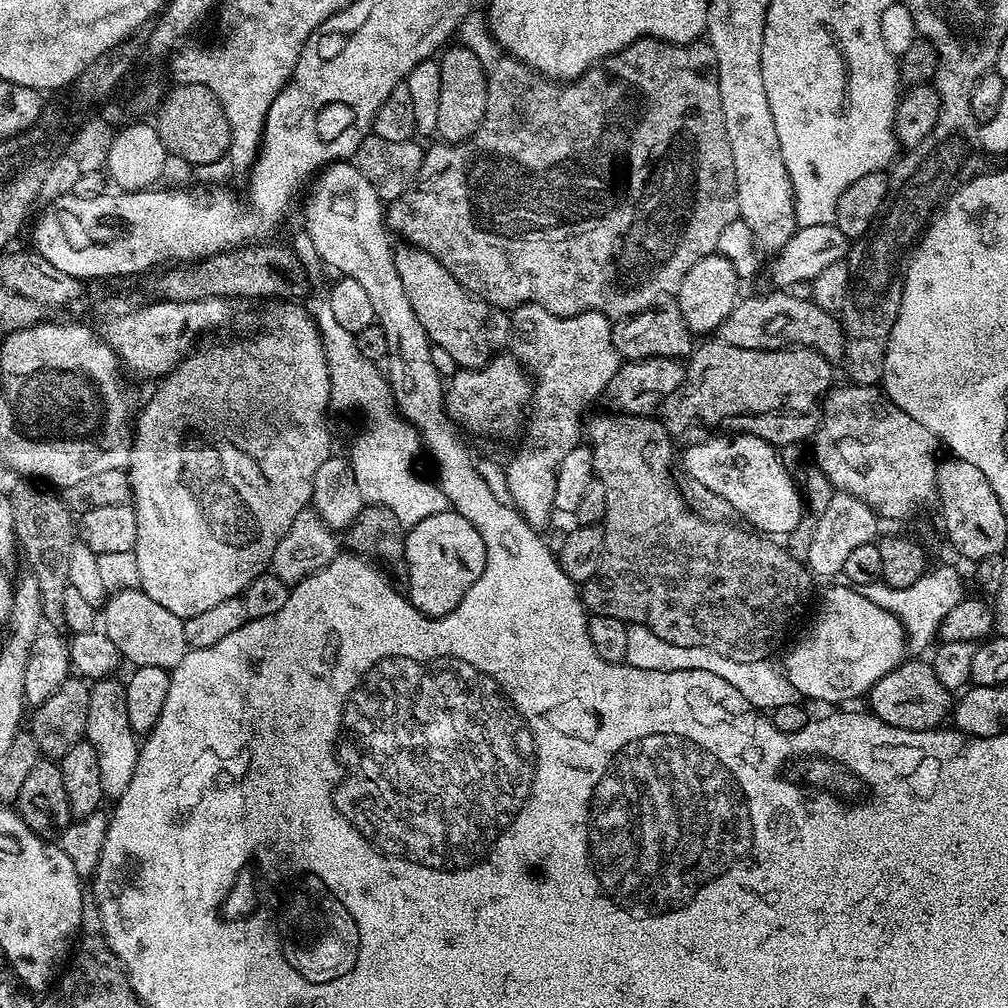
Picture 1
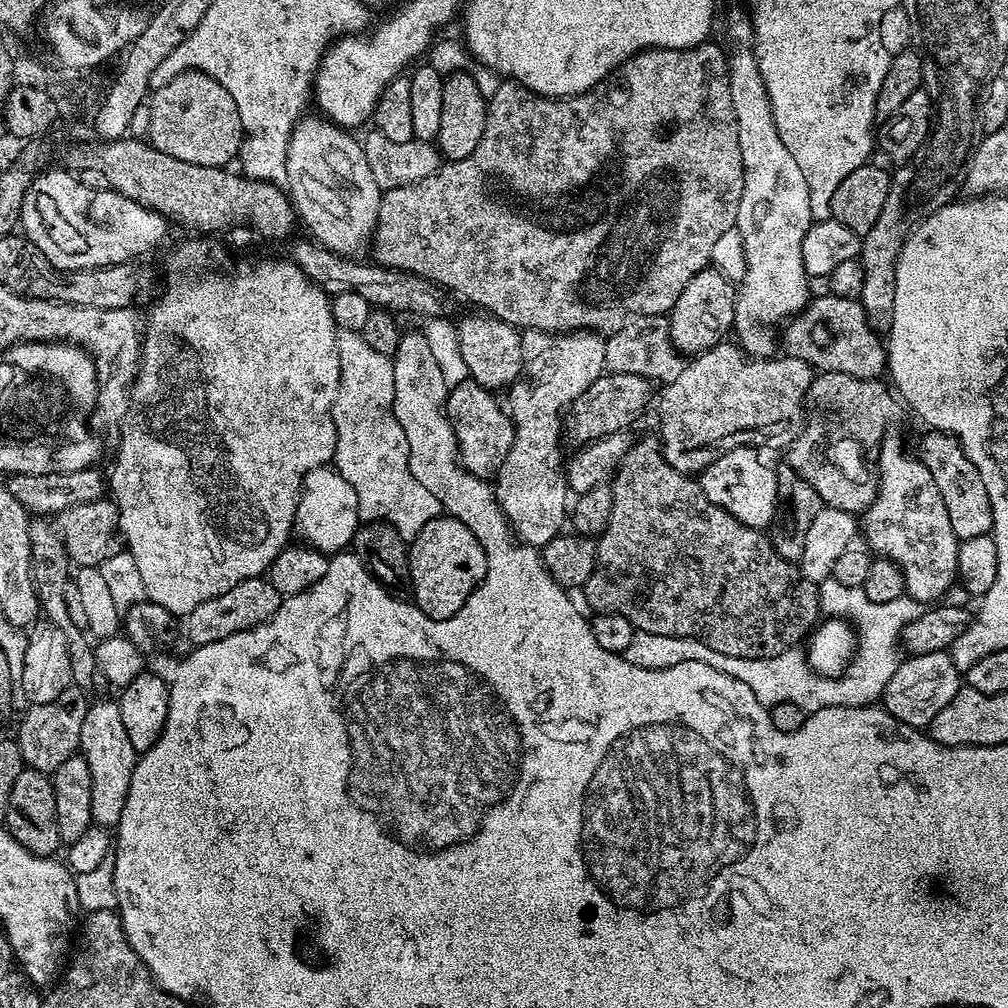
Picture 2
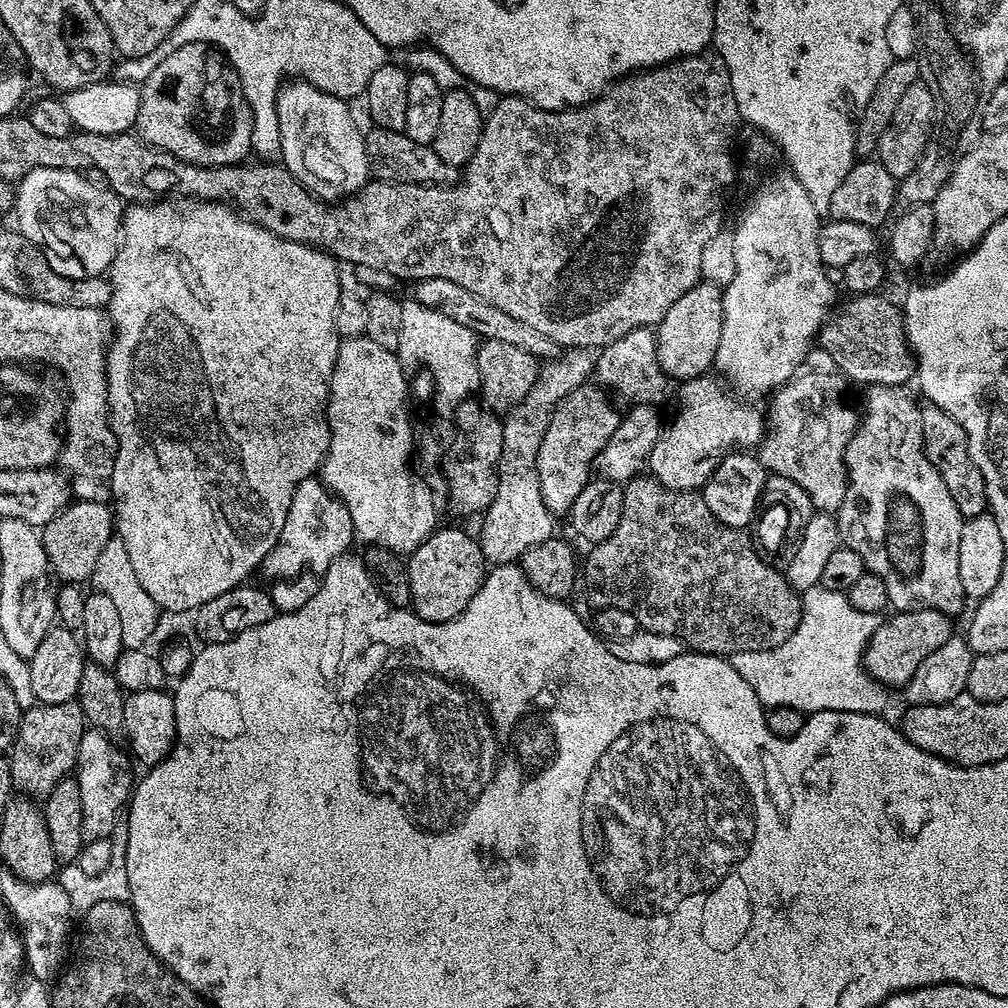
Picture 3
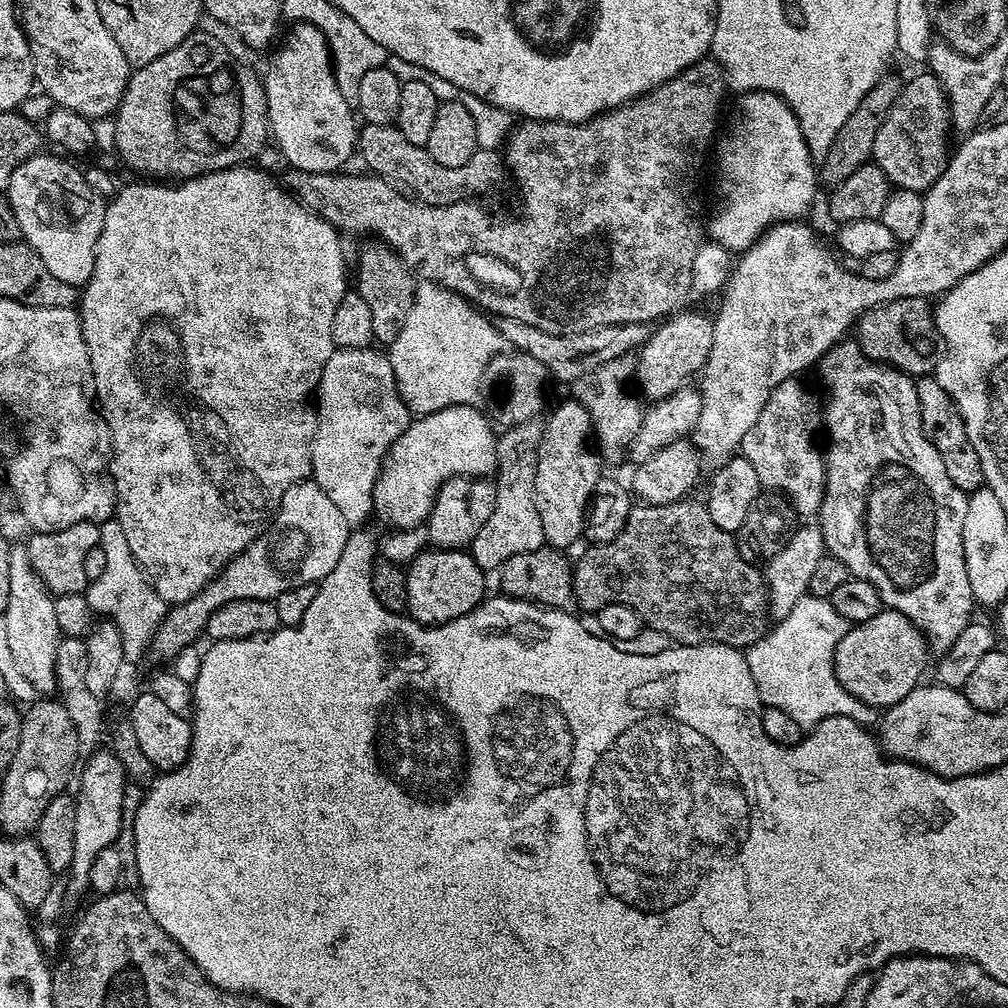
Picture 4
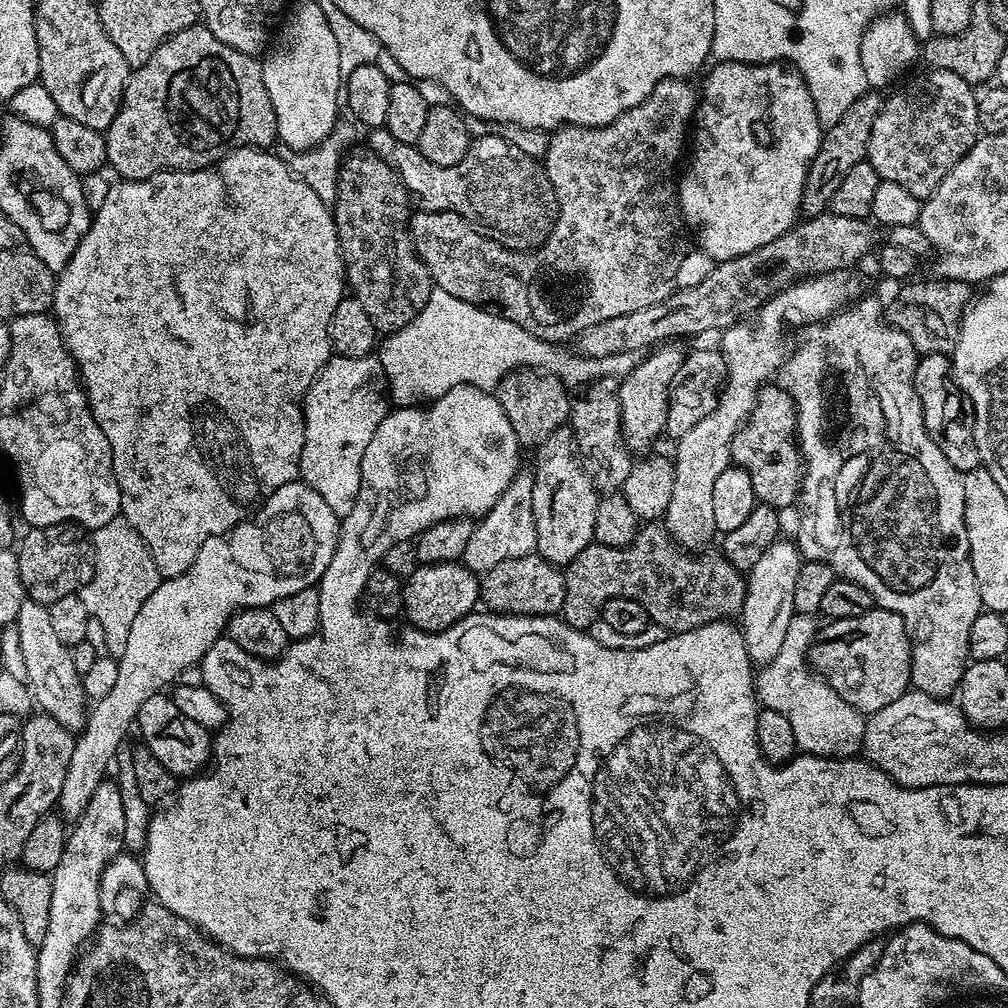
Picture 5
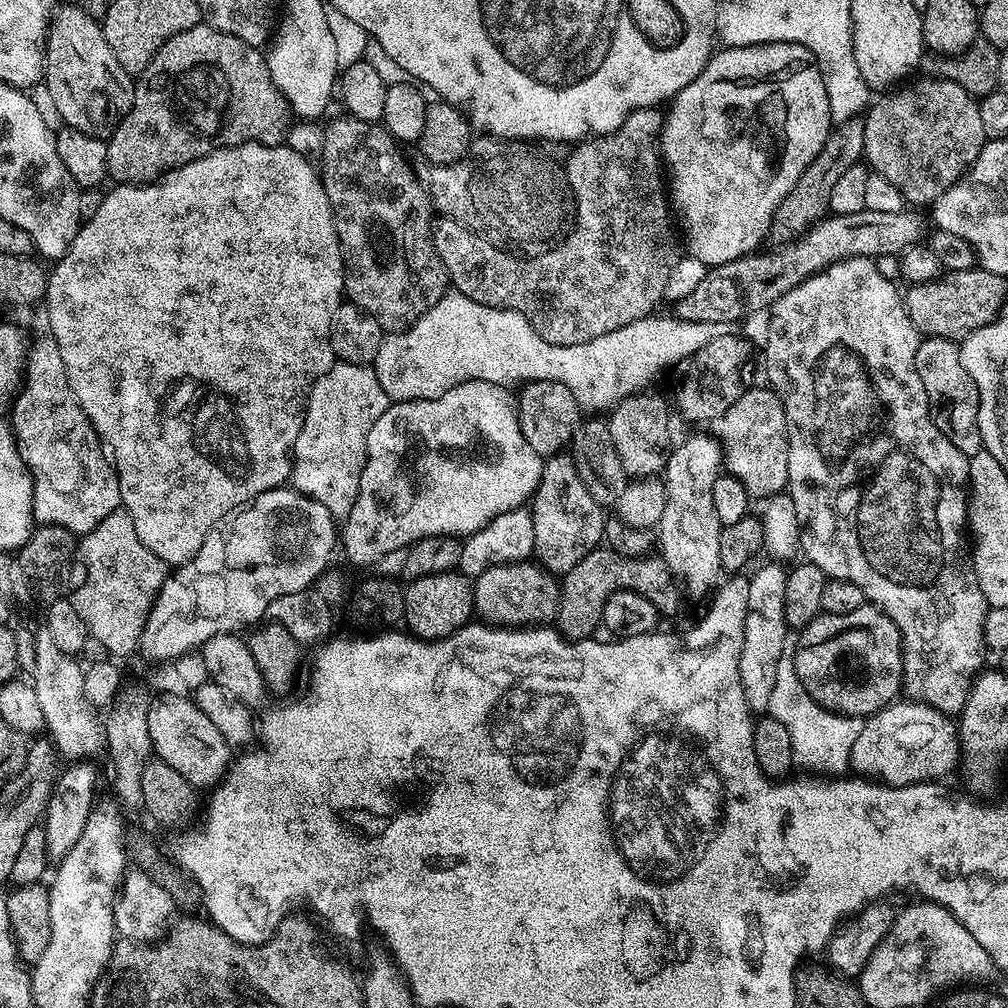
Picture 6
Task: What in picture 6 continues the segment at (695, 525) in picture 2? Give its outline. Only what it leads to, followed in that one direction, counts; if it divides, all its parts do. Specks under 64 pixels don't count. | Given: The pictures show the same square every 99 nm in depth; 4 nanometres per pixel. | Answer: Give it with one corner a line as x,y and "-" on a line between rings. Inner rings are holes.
607,546
595,548
574,570
562,578
560,584
560,605
554,621
561,636
569,642
589,639
604,619
604,607
615,592
637,592
650,602
665,617
672,616
682,601
682,592
677,581
663,559
633,558
613,552

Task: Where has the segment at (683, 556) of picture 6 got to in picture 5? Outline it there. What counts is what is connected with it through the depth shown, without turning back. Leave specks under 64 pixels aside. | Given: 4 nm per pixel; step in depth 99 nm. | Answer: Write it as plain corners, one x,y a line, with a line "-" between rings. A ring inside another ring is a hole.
842,271
801,278
783,288
777,296
770,297
751,316
723,329
719,337
719,351
722,353
723,367
724,364
728,367
728,381
725,384
723,381
719,389
714,410
710,410
702,422
694,422
694,426
690,426
690,430
675,441
674,494
670,494
670,506
664,511
662,520
680,547
700,550
711,545
708,543
712,536
717,535
714,526
714,481
722,470
732,464
732,440
736,431
750,418
761,387
769,383
784,364
784,323
800,322
811,326
839,312
853,299
854,284
848,280
848,276
847,271

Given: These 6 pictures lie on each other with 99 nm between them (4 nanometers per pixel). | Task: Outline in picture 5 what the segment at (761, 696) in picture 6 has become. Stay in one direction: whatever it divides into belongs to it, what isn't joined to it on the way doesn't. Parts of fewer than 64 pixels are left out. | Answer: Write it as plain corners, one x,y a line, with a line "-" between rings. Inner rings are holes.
778,538
762,554
760,561
746,574
744,606
738,617
739,627
744,633
744,645
753,665
763,666
774,662
778,650
786,639
786,630
793,616
797,615
794,606
794,582
798,582
798,570
802,563
802,553
795,543

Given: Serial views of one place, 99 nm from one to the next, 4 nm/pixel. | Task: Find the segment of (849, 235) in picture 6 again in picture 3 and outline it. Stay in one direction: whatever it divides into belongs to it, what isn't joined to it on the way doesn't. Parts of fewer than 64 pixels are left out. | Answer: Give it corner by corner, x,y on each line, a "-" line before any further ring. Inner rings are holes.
426,278
415,281
414,288
414,299
418,303
430,310
438,310
438,314
446,314
446,318
454,318
454,322
475,332
481,341
506,342
510,346
518,346
518,350
526,350
526,354
541,361
551,360
562,351
560,345
554,342
554,338
546,338
546,334
538,334
538,330
534,330
534,326
529,326
527,322
498,310
498,306
490,306
490,302
482,302
482,298
470,294
470,290
458,286
458,282
450,282
447,278

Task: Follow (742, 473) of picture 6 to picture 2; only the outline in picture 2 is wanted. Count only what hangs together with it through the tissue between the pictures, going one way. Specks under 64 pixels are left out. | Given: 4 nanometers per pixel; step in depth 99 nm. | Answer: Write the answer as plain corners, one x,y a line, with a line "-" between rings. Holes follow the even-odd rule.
820,372
813,375
812,385
804,399
806,405
804,428
798,434
798,438
794,438
794,442
788,445
786,463
802,478
806,478
806,482
810,482
814,490
818,490
818,498
822,498
822,502
829,508
862,514
874,502
878,491
878,480
873,469
871,472
867,462
864,461
864,451
867,448
875,449
884,439
886,435
884,427
891,422
897,404
889,385
887,383
884,385
884,382
880,378
867,380
837,372

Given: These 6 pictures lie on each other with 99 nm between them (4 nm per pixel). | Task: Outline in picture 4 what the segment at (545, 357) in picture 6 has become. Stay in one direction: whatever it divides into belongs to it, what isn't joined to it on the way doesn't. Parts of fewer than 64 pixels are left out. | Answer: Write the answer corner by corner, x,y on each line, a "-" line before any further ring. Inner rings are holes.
420,280
412,294
412,309
386,355
394,370
396,389
407,406
409,413
417,417
438,412
456,404
475,405
476,395
481,395
484,384
484,371
499,352
505,351
506,343
499,327
483,311
477,310
471,303
456,293
441,288
431,280

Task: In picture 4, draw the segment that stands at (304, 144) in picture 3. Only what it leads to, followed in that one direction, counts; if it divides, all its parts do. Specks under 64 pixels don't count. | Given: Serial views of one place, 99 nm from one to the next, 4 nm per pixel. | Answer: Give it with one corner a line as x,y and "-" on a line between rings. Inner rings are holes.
307,22
293,23
288,37
279,41
280,49
272,56
268,64
268,73
263,73
264,93
268,103
268,127
271,139
276,140
280,152
289,160
297,172
339,173
358,148
358,120
354,115
353,105
342,98
338,90
336,72
332,69
332,54
328,50
328,39
314,24

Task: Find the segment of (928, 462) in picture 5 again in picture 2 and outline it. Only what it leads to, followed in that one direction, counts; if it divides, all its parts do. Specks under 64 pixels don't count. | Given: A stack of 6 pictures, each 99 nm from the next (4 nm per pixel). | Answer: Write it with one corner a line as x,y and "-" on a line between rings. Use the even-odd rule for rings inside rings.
892,434
880,441
879,452
878,502
862,513
862,536
868,539
867,547
877,557
892,560
902,569
905,593
922,606
928,606
946,595
952,583
957,583
960,541
956,539
954,526
950,526
946,502
942,502
942,494
938,494
938,486
934,486
934,478
930,478
930,470
926,470
924,463
915,455
907,456
903,442

